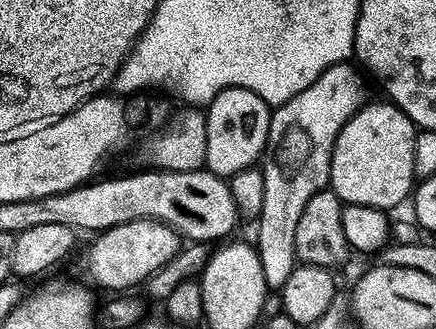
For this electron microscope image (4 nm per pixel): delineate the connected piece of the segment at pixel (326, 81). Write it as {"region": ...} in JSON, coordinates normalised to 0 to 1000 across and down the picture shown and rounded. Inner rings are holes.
{"region":[[[800,195],[755,201],[722,255],[695,267],[686,292],[667,292],[667,304],[619,343],[612,456],[622,480],[599,517],[606,535],[603,632],[589,666],[585,733],[606,851],[619,878],[640,881],[681,805],[677,702],[686,660],[713,596],[752,568],[768,426],[796,365],[839,319],[837,261],[805,204]]]}

